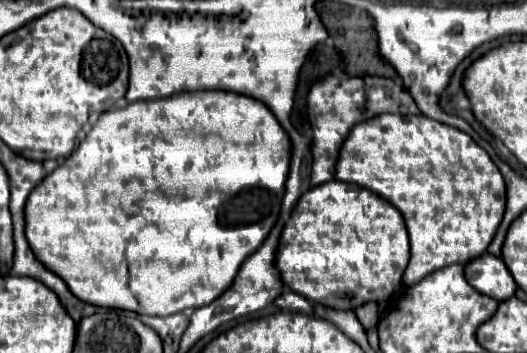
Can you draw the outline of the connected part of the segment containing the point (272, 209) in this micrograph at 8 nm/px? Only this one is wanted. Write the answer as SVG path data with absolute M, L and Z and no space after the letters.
M196 90L160 100L136 101L124 108L114 108L100 114L98 122L80 142L78 150L70 154L62 166L50 172L46 180L34 188L34 192L30 192L24 206L26 238L38 260L42 260L48 268L54 268L54 272L62 276L66 286L72 288L74 296L80 300L86 300L94 306L124 308L148 316L170 316L174 312L202 308L226 292L226 288L230 288L242 262L264 244L266 236L274 228L280 216L288 174L290 136L270 112L270 108L252 96L242 96L228 90Z

